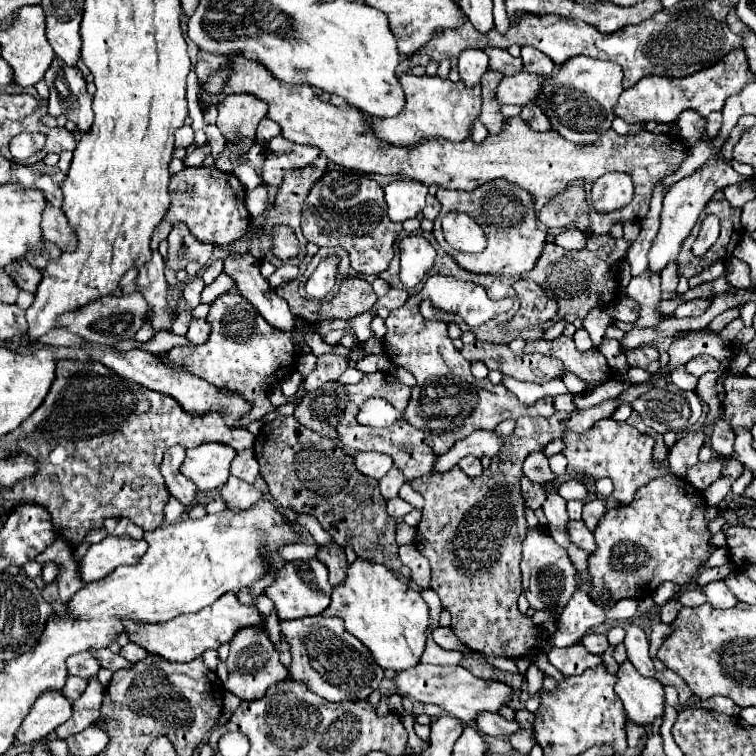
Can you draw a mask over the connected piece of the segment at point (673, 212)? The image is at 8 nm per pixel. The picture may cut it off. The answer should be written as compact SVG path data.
M716 155L714 159L708 159L700 169L696 169L692 175L680 179L678 183L674 183L666 197L664 197L664 209L662 209L662 215L660 215L660 231L652 243L652 249L648 253L648 259L650 259L650 265L648 269L654 271L654 273L660 273L666 263L670 259L676 259L680 247L682 247L682 241L690 235L692 227L696 225L702 209L706 207L706 203L712 199L712 195L718 191L718 189L724 189L728 185L734 185L734 183L742 183L746 181L746 177L738 175L730 161L722 159L722 155Z

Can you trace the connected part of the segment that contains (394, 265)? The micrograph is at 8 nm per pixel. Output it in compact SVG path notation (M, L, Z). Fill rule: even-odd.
M395 241L393 247L394 259L392 259L392 263L390 263L390 267L388 267L388 271L384 271L384 273L380 273L378 277L384 279L384 281L388 281L388 283L390 283L390 287L394 287L394 289L406 289L406 287L404 287L404 285L400 283L400 277L399 277L400 252L397 244L398 241Z

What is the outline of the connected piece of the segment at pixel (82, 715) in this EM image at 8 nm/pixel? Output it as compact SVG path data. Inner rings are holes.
M88 679L86 691L72 703L72 717L57 727L55 732L59 739L65 740L70 735L84 731L100 717L100 705L104 697L104 685L98 679Z

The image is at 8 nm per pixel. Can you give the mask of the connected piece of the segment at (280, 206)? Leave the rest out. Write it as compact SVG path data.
M320 155L314 165L302 169L302 171L290 171L286 173L286 179L282 187L278 189L276 201L272 209L266 215L264 229L272 229L274 225L290 225L300 241L300 255L296 257L298 261L304 259L306 255L306 239L300 231L300 211L306 195L310 193L310 187L328 171L328 159L326 155Z

